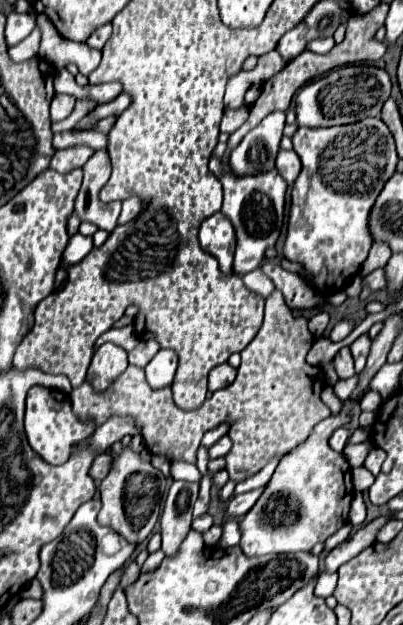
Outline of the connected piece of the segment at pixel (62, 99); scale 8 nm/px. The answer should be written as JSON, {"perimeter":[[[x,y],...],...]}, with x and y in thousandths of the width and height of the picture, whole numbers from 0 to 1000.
{"perimeter":[[[139,150],[124,166],[124,189],[129,195],[144,195],[169,189],[174,179],[184,176],[184,166],[189,160],[169,150]]]}

